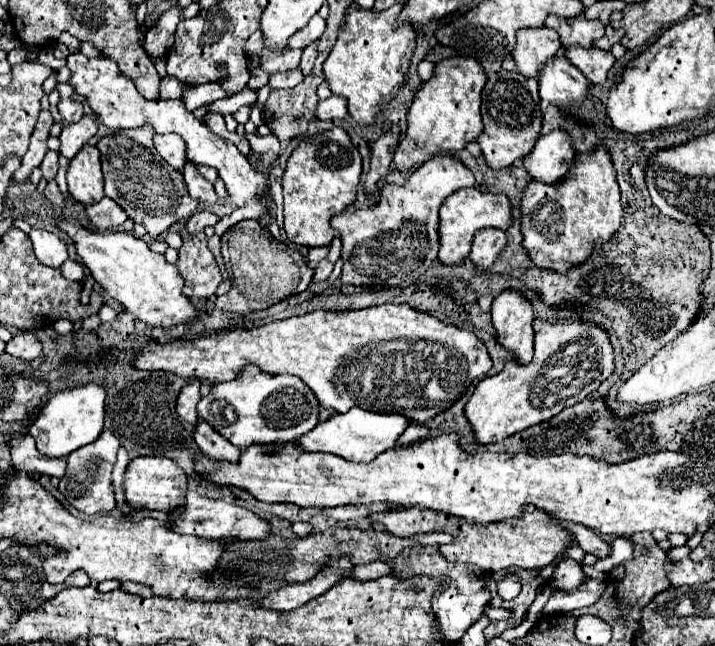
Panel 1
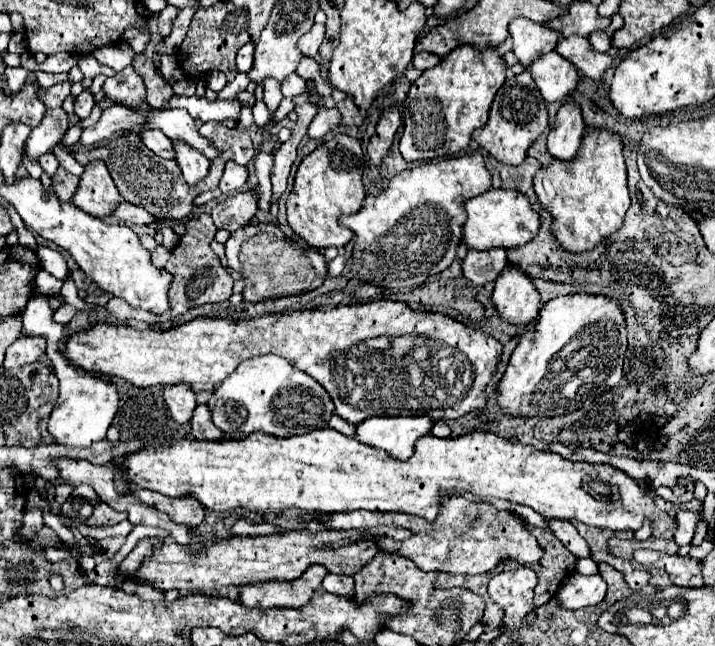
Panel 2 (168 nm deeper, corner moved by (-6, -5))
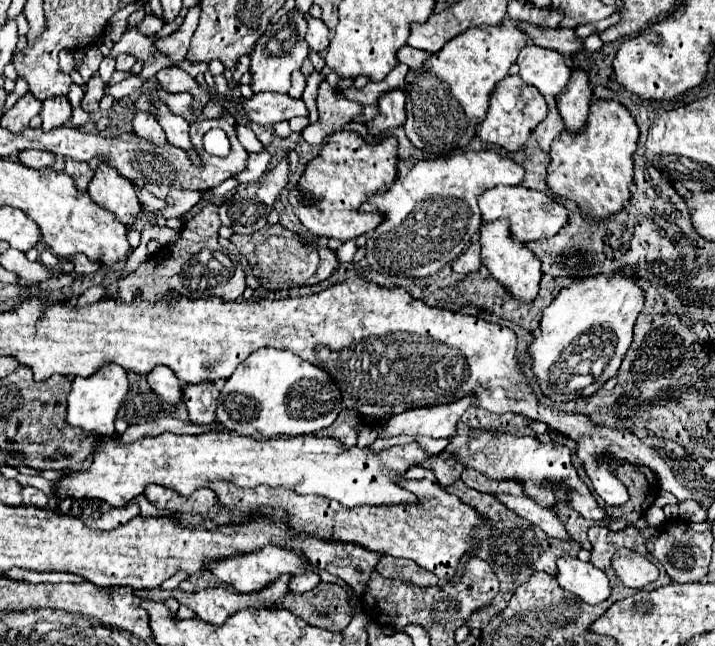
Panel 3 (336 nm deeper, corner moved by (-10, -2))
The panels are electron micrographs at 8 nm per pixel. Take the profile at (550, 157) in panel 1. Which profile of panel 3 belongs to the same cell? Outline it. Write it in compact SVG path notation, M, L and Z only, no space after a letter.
M574 69L566 89L556 97L558 111L564 119L566 129L578 131L584 127L590 101L592 101L592 89L588 81L588 73L582 69Z

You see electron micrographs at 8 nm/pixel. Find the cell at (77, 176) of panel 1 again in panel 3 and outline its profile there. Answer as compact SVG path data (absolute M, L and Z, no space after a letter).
M102 163L96 169L94 179L88 185L88 195L96 205L112 211L116 219L128 229L140 215L134 185L126 177L120 177L120 173L116 173L116 169L112 169L110 165Z

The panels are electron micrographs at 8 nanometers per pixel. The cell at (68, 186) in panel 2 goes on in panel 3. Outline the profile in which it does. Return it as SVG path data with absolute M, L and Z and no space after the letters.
M66 159L66 169L64 171L76 181L76 187L80 191L86 191L90 179L94 177L94 171L90 169L90 165L82 163L82 161L76 161L76 159Z

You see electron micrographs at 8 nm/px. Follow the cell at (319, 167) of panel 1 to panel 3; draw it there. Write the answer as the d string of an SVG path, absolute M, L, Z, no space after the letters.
M338 131L338 133L330 135L330 139L324 143L318 157L308 161L300 181L296 183L296 187L290 189L288 199L290 199L290 205L296 213L296 217L302 221L302 225L312 235L348 241L348 239L360 237L360 235L376 229L374 215L372 213L360 213L360 205L368 197L372 197L376 193L384 193L396 181L396 175L398 175L398 139L396 137L386 137L380 143L368 145L364 141L364 137L358 135L356 131Z

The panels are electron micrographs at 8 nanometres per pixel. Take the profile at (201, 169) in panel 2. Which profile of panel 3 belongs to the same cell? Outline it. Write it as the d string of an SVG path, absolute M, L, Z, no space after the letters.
M152 97L152 105L156 105L154 117L158 119L160 127L164 129L168 141L170 141L172 145L184 149L184 151L190 155L190 159L192 159L196 165L200 165L200 157L196 155L194 147L190 145L188 123L186 123L186 119L180 117L180 115L174 115L174 113L168 109L168 105L166 105L164 101L156 101L156 97Z

